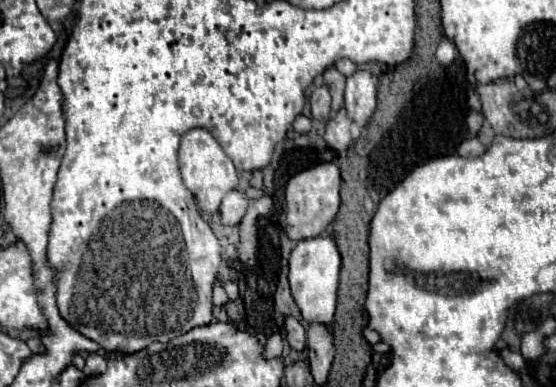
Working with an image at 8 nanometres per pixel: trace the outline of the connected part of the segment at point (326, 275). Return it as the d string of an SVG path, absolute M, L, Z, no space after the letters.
M306 238L296 244L290 256L290 286L296 306L300 308L302 318L312 324L320 322L322 326L330 326L336 308L336 290L340 278L340 252L332 238Z

